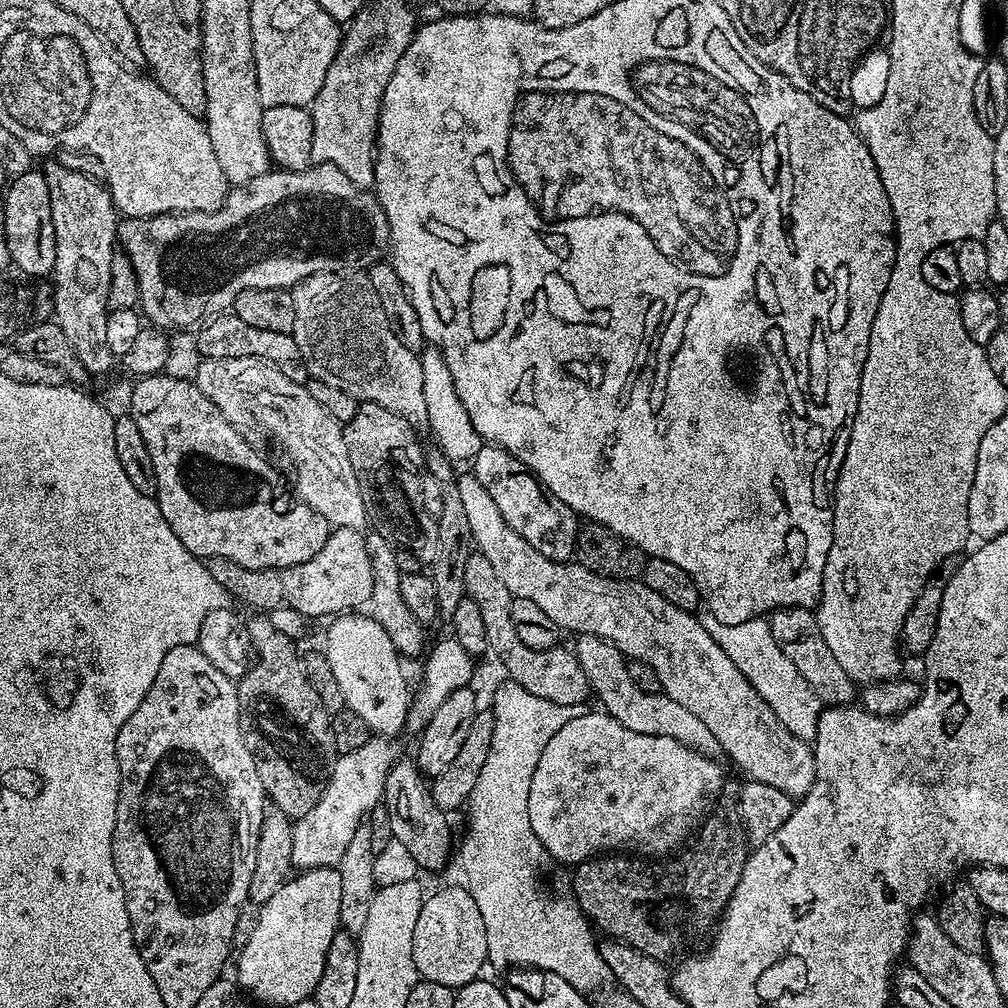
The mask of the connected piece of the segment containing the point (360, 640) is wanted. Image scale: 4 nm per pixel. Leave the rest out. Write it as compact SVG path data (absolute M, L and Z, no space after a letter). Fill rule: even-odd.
M358 612L337 615L329 624L323 651L330 670L341 687L345 707L356 712L369 731L382 738L393 738L407 725L410 688L402 670L401 657L375 617Z

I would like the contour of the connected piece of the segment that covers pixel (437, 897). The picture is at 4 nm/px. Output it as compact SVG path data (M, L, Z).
M460 884L446 886L425 897L417 925L414 926L411 954L421 979L439 982L453 990L464 987L481 975L480 970L485 968L488 958L486 926L467 887Z

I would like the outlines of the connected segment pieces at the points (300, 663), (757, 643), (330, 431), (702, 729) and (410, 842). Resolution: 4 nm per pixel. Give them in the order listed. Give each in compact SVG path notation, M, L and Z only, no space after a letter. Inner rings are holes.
M256 618L248 620L246 627L250 648L253 653L260 655L260 661L253 663L248 671L240 677L236 684L238 694L238 710L240 711L240 729L246 742L246 750L254 758L254 766L258 770L258 778L262 778L264 795L277 808L290 818L299 818L310 814L322 798L324 788L328 785L328 776L332 765L336 763L337 753L334 735L331 730L333 713L322 706L322 698L310 686L310 678L306 678L304 661L296 656L297 641L286 638L280 630L274 630L271 619Z
M707 610L701 611L698 619L710 638L714 638L714 642L718 642L722 650L726 650L726 658L730 658L730 662L734 662L734 666L742 670L754 690L758 690L770 710L774 710L777 718L784 723L784 728L798 738L815 741L818 718L822 711L820 699L814 694L814 690L810 690L810 682L806 682L806 678L798 674L798 666L794 666L794 662L790 662L790 658L782 654L782 646L774 642L774 634L767 619L757 618L750 622L738 622L738 626L730 626L718 622L718 618L714 618L714 614Z
M247 356L246 358L201 359L194 383L198 386L198 390L202 390L202 394L206 394L206 398L210 398L210 402L214 402L214 406L218 406L220 412L232 414L232 411L236 408L236 412L240 416L253 416L253 418L280 443L281 450L288 455L288 460L292 463L292 476L296 479L296 484L294 483L295 495L303 504L310 506L318 514L322 514L322 518L326 518L328 525L332 528L355 528L360 530L363 529L363 524L367 525L369 523L368 515L366 514L366 506L362 502L362 490L358 490L358 478L354 478L354 466L350 466L350 458L344 449L344 430L341 421L330 418L330 413L328 413L315 398L310 398L308 389L304 384L290 382L290 378L286 378L286 374L282 374L282 370L278 370L278 366L274 366L269 360L254 358L253 356Z
M580 634L575 640L576 657L582 670L586 670L589 689L600 699L599 707L618 722L622 722L626 730L634 730L638 734L650 734L658 738L674 738L682 742L682 746L692 748L703 756L716 758L721 755L718 738L714 738L714 734L710 734L710 729L696 715L690 714L686 706L674 702L674 698L665 696L661 691L638 690L638 686L630 682L628 660L615 646L606 640L598 639L597 636Z
M399 759L393 763L393 771L389 772L388 781L384 783L382 809L388 815L392 838L406 846L420 870L429 868L436 872L447 862L451 852L453 855L452 828L448 825L449 817L434 802L425 777L415 768L411 759ZM398 772L404 773L399 776Z

